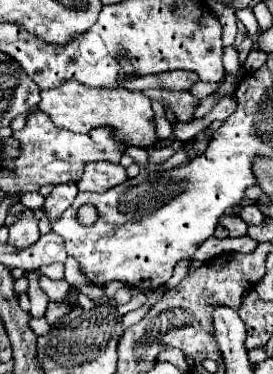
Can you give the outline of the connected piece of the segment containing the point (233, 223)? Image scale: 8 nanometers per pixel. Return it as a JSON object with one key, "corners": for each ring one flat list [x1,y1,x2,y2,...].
{"corners":[[225,215,221,219,221,223,229,229,229,237,243,237,243,235,247,235,247,223,241,217]]}

